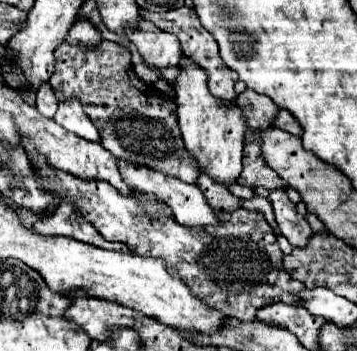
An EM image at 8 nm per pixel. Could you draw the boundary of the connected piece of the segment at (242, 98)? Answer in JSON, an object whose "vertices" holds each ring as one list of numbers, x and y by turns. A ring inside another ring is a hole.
{"vertices":[[246,90,246,92,238,94,236,102,242,106,242,110,246,114,248,128,254,130,256,126,274,126,278,106,268,96,260,96,252,90]]}

